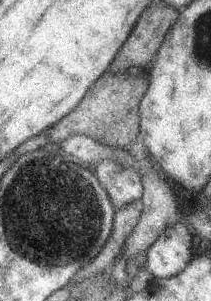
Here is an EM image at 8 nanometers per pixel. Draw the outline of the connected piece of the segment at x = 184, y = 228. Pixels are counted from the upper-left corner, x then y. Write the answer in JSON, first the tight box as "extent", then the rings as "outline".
{"extent":[146,221,195,279],"outline":[[[186,221],[166,229],[147,251],[146,269],[155,278],[166,279],[181,274],[195,258],[192,257],[192,241],[195,237]]]}

